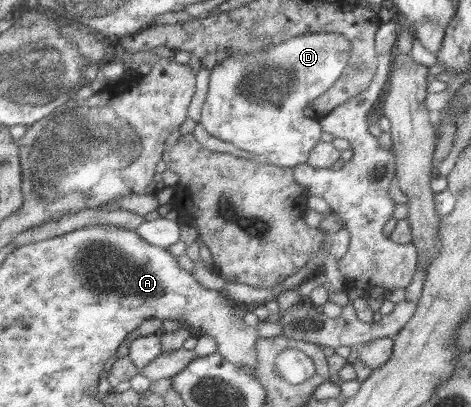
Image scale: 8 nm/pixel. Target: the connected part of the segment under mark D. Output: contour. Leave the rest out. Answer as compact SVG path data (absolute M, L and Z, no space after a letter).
M314 33L303 36L294 37L291 40L278 44L268 51L258 51L252 55L238 55L223 60L219 66L211 65L211 78L209 82L208 95L202 107L202 115L200 123L204 126L205 131L212 137L231 143L239 153L249 155L256 159L262 159L270 164L277 164L281 167L294 167L308 162L312 154L312 150L316 148L316 144L323 141L324 128L321 121L314 120L305 112L310 102L323 96L324 93L330 91L338 83L338 80L343 76L344 70L348 67L352 56L352 42L342 34L337 33Z

